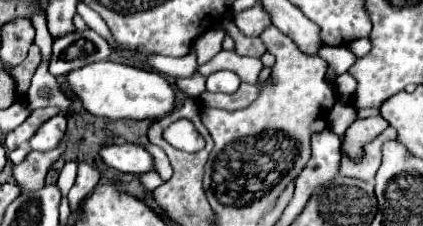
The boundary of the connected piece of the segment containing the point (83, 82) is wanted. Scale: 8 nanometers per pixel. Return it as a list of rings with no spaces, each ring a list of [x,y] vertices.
[[[101,60],[87,64],[83,68],[71,70],[67,74],[67,90],[81,102],[81,106],[103,118],[161,118],[163,114],[173,110],[173,88],[171,84],[159,74],[143,68],[135,68],[131,64],[121,64],[121,62],[111,62],[111,60]]]

